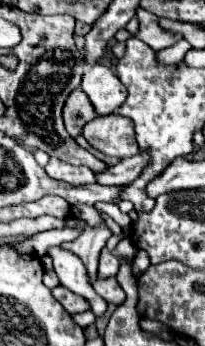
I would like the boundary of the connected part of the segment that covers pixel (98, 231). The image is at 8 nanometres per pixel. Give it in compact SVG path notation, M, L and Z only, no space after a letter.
M87 226L85 232L75 238L73 242L63 242L61 248L63 250L71 250L73 254L77 254L89 274L89 280L93 282L97 278L97 262L99 262L99 252L105 246L105 242L109 240L111 230L107 226L99 226L99 228L91 228Z

